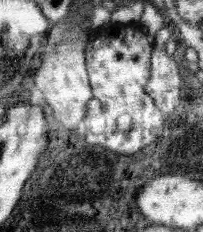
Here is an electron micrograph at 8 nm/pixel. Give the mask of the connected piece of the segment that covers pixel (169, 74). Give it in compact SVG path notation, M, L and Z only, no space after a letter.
M166 24L166 28L158 32L158 38L162 36L164 40L156 42L152 50L150 60L150 78L145 86L145 91L152 97L154 104L160 112L164 113L164 118L177 113L180 109L180 84L182 78L178 71L178 63L174 57L166 51L166 42L172 36L174 28Z

